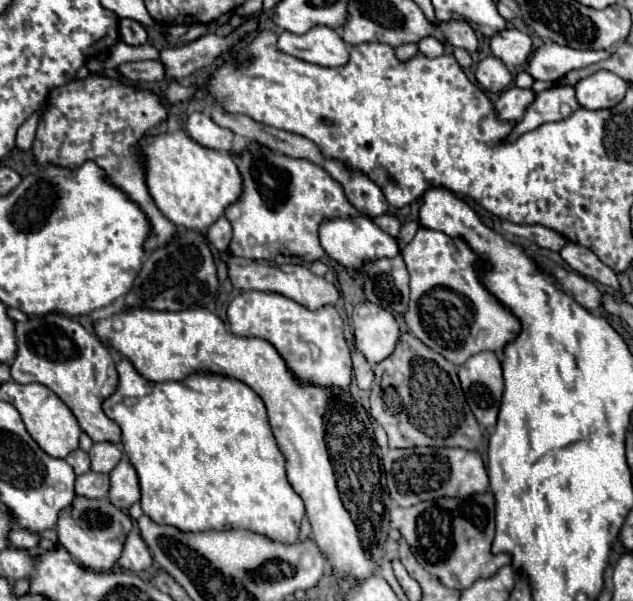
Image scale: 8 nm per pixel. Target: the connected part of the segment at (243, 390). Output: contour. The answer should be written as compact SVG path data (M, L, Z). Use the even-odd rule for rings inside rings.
M121 359L117 363L117 375L119 375L119 385L113 395L109 395L103 401L103 411L109 419L113 419L121 427L121 443L123 451L129 457L131 465L137 471L139 477L139 487L141 487L141 509L145 515L149 515L155 523L159 525L173 525L181 531L231 531L231 529L249 529L255 533L263 533L273 541L281 543L295 543L299 539L299 525L305 515L305 505L301 497L293 491L287 475L285 475L285 457L277 447L277 441L271 433L269 421L267 421L267 411L261 401L261 397L247 387L243 381L217 375L217 373L193 373L185 377L183 381L165 381L165 383L153 383L143 379L135 367L127 361Z

